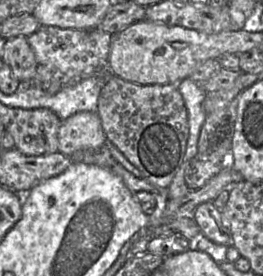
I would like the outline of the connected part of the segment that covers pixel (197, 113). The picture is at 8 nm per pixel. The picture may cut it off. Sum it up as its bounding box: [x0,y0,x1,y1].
[177,77,207,162]

